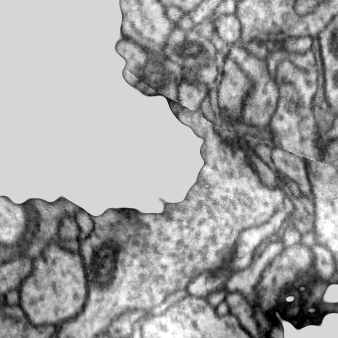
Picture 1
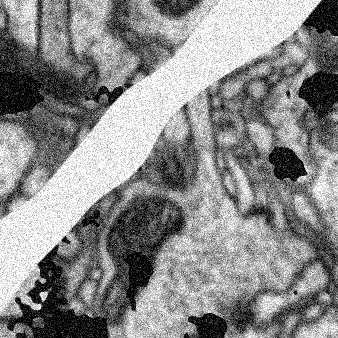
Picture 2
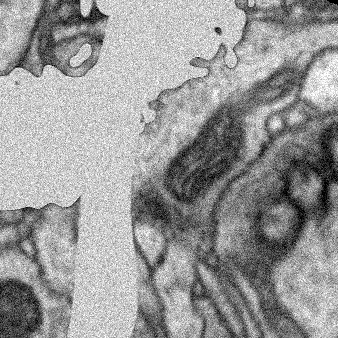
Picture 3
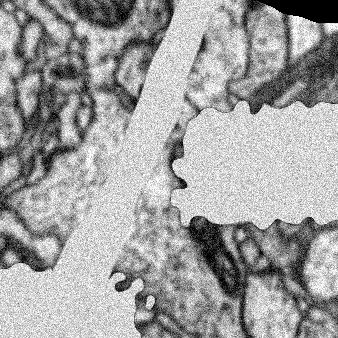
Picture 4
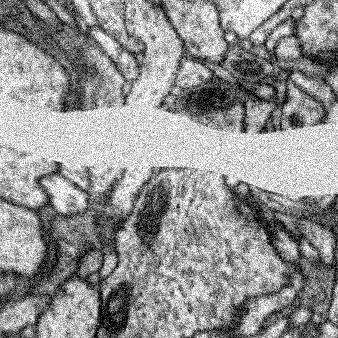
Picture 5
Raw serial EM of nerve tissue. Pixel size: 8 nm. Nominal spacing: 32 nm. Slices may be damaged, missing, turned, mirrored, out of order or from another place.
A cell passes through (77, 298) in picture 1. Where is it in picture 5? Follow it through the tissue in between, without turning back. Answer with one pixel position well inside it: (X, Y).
(70, 323)

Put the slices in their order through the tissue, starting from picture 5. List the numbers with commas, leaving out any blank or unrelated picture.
5, 1, 3, 4, 2

